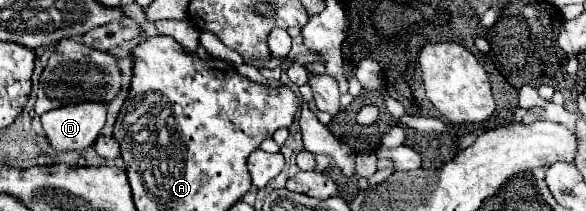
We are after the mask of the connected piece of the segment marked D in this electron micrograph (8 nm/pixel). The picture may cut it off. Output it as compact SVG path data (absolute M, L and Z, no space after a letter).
M81 102L49 110L41 116L41 124L55 150L83 150L97 140L105 124L105 102Z

